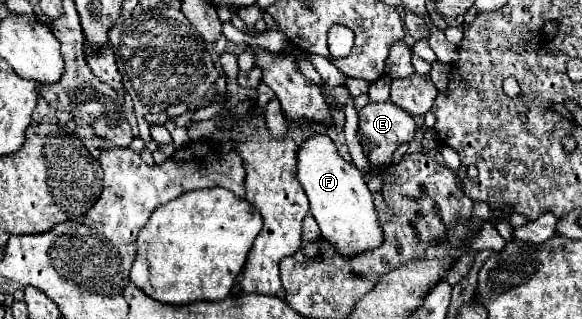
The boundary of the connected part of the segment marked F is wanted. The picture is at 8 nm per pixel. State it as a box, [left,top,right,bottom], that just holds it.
[298,133,382,257]

